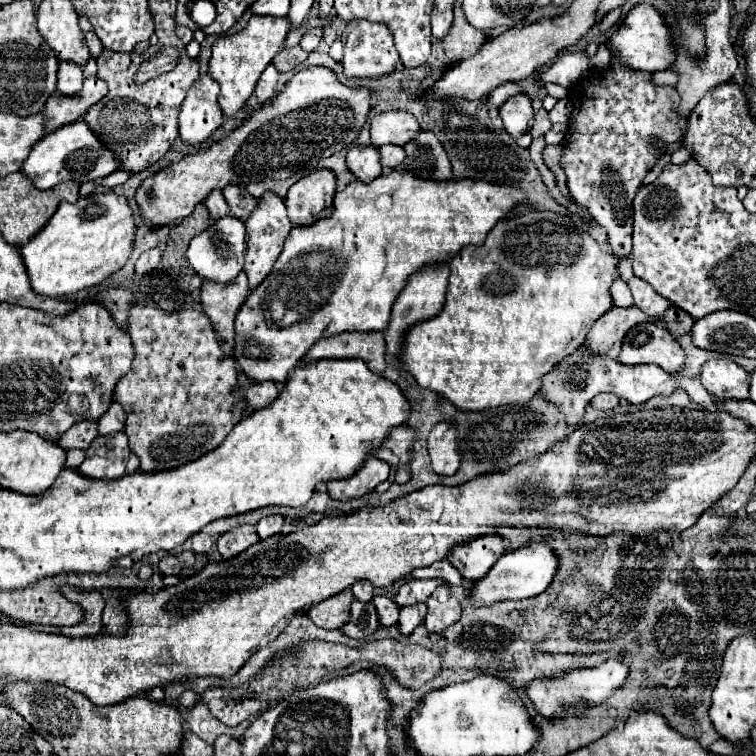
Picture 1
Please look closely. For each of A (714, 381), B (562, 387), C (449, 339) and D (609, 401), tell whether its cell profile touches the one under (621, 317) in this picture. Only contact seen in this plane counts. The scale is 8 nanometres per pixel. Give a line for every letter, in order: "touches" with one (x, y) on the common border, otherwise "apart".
A: apart
B: touches (604, 356)
C: touches (593, 323)
D: apart

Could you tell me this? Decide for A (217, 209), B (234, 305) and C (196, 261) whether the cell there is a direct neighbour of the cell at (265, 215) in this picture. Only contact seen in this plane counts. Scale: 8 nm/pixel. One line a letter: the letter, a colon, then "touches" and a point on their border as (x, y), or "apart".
A: apart
B: touches (246, 279)
C: touches (245, 246)

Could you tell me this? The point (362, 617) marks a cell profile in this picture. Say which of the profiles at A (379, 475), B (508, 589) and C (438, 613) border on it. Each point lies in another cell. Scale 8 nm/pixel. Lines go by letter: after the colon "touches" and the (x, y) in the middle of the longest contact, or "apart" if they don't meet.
A: apart
B: apart
C: apart

